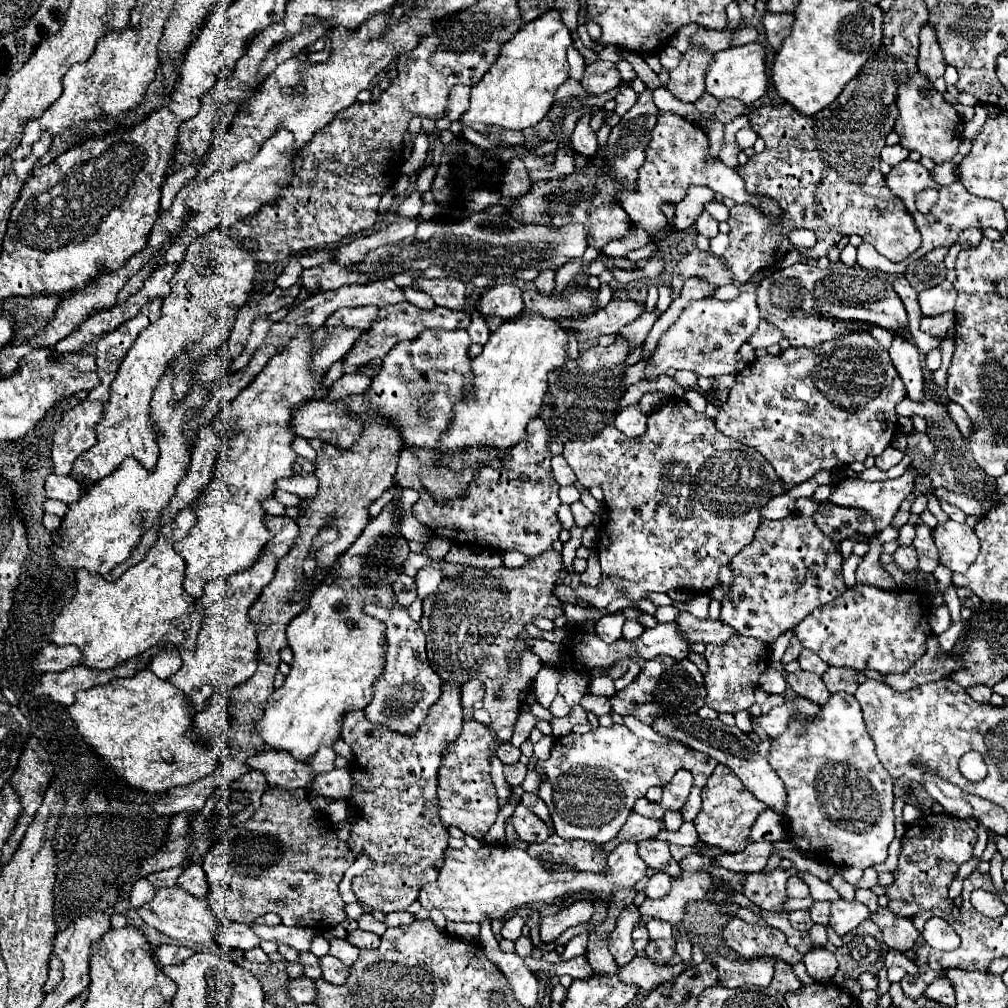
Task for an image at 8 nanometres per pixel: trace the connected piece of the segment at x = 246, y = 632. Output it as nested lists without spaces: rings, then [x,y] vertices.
[[[263,548],[257,562],[245,572],[217,578],[205,584],[205,594],[199,598],[199,608],[205,610],[205,618],[197,636],[197,644],[194,650],[181,653],[183,666],[173,678],[169,678],[171,682],[175,682],[175,686],[185,690],[185,694],[193,700],[197,712],[201,712],[213,696],[227,696],[237,684],[251,678],[257,670],[259,624],[249,618],[249,610],[259,598],[259,592],[273,580],[275,568],[277,556]]]

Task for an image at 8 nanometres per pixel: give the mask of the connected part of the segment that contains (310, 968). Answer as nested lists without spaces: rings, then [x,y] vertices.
[[[301,952],[301,958],[299,962],[303,964],[305,968],[305,976],[317,980],[321,978],[321,964],[319,964],[319,958],[313,954],[313,952]]]

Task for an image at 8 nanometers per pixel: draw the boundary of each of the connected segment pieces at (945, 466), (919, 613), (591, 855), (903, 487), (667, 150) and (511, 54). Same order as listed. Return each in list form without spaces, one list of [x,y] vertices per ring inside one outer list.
[[[925,386],[927,390],[927,402],[923,402],[923,406],[915,406],[915,402],[911,402],[909,398],[903,398],[895,408],[897,416],[923,416],[927,420],[927,436],[931,438],[931,444],[935,446],[937,450],[937,456],[935,456],[935,464],[931,468],[931,474],[929,478],[933,480],[933,486],[935,488],[945,488],[949,492],[955,492],[955,494],[967,494],[971,498],[977,498],[977,500],[989,500],[993,496],[997,496],[997,480],[989,474],[985,474],[985,470],[971,458],[969,450],[963,446],[963,436],[959,434],[959,428],[955,424],[951,424],[951,418],[945,410],[945,406],[941,406],[945,392],[943,390],[937,390],[937,388],[929,388]]]
[[[857,582],[855,588],[845,590],[827,606],[813,610],[797,624],[795,632],[799,642],[829,666],[905,674],[923,656],[931,628],[929,610],[921,606],[915,592],[887,592]]]
[[[551,834],[543,844],[531,844],[529,854],[551,854],[551,858],[559,858],[559,862],[571,862],[577,870],[585,872],[607,872],[607,850],[597,842],[583,840],[563,840],[557,834]]]
[[[915,468],[905,470],[903,476],[885,482],[865,482],[859,478],[843,478],[833,486],[829,496],[831,502],[841,506],[853,506],[867,510],[875,518],[877,532],[891,524],[891,518],[897,514],[903,494],[913,492],[913,478],[919,472]]]
[[[661,113],[657,119],[657,126],[651,132],[651,140],[645,148],[645,162],[639,168],[637,190],[633,190],[633,192],[623,190],[615,198],[619,202],[619,206],[627,212],[631,222],[647,232],[663,228],[667,224],[667,218],[661,212],[661,206],[681,202],[691,184],[709,186],[713,192],[721,194],[725,198],[731,198],[737,204],[745,204],[747,190],[743,186],[741,176],[735,170],[725,168],[721,162],[711,162],[711,158],[707,158],[709,138],[701,130],[701,126],[695,122],[689,122],[677,114]]]
[[[555,8],[525,24],[503,44],[495,64],[491,64],[481,82],[471,88],[471,106],[461,116],[463,126],[485,132],[489,124],[499,124],[509,130],[525,130],[539,124],[549,112],[557,88],[569,80],[567,48],[573,44],[571,30],[561,22],[561,12]]]

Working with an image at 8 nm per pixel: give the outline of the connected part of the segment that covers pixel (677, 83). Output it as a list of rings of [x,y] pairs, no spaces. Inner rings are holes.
[[[695,46],[683,54],[681,64],[671,70],[671,82],[665,86],[683,102],[695,102],[705,92],[705,76],[713,62],[713,52]]]

